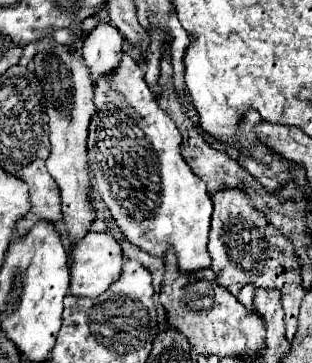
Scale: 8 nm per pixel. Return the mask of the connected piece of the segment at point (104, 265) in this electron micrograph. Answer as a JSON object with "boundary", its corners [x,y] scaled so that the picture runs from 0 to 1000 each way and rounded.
{"boundary":[[[282,639],[224,689],[224,810],[308,821],[378,766],[385,744],[391,744],[391,683],[365,661],[365,650],[353,639],[333,639],[333,645]]]}

